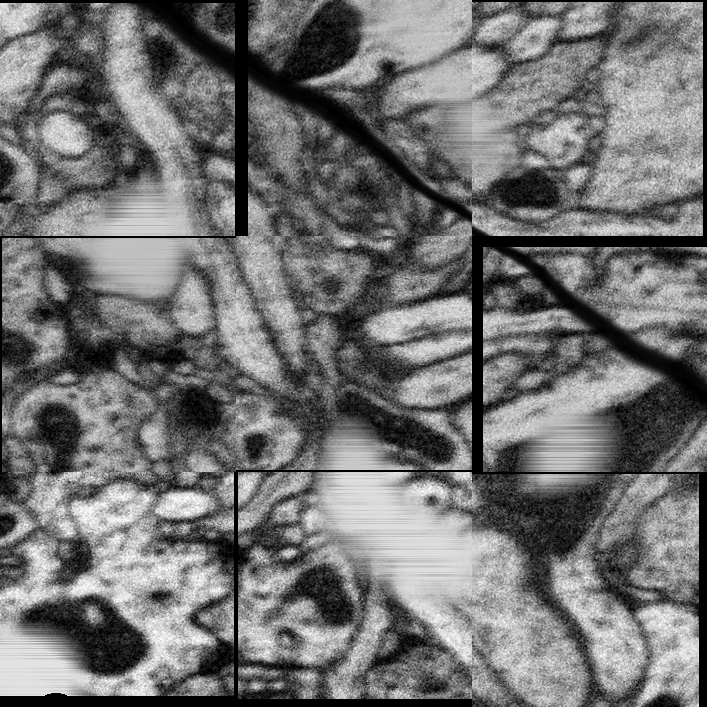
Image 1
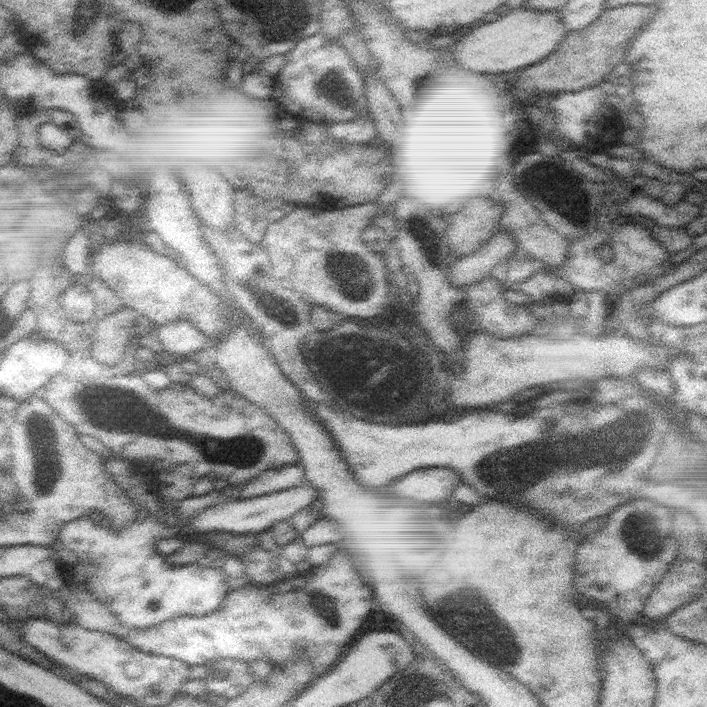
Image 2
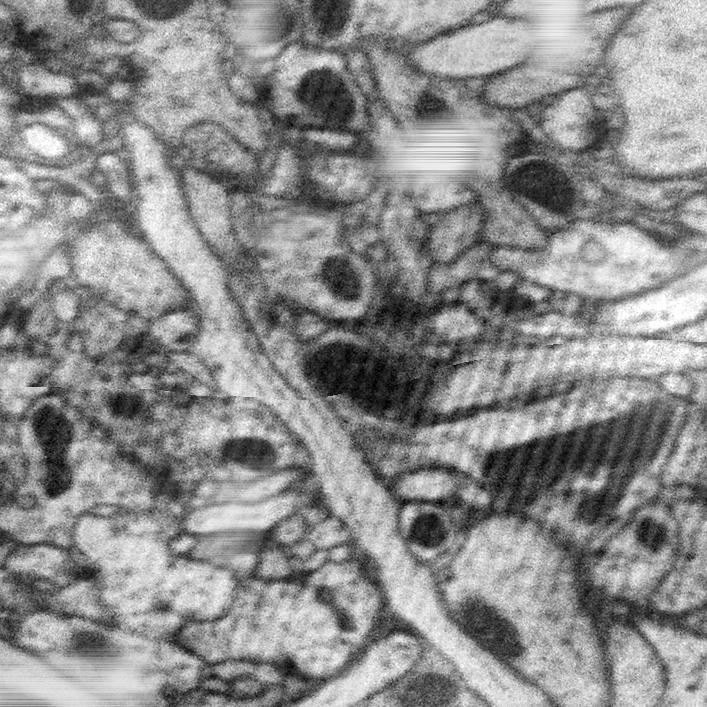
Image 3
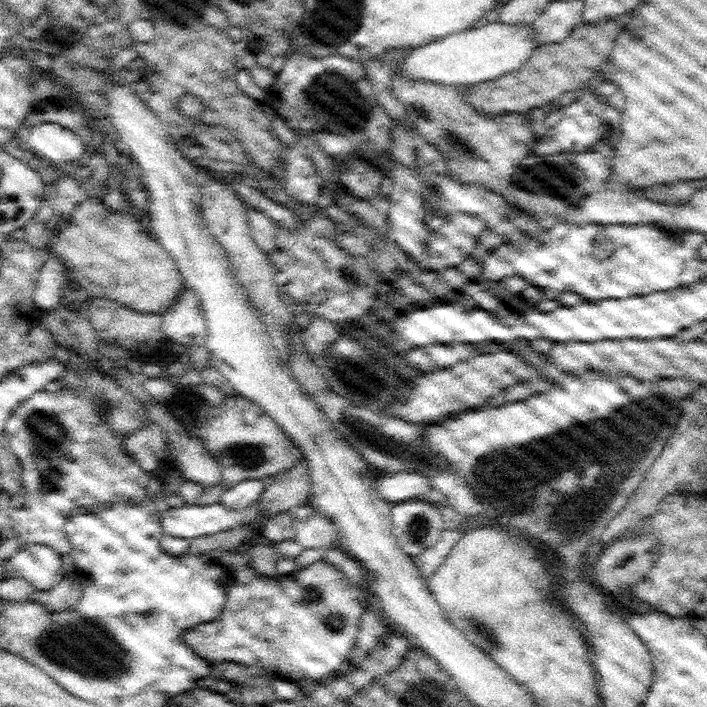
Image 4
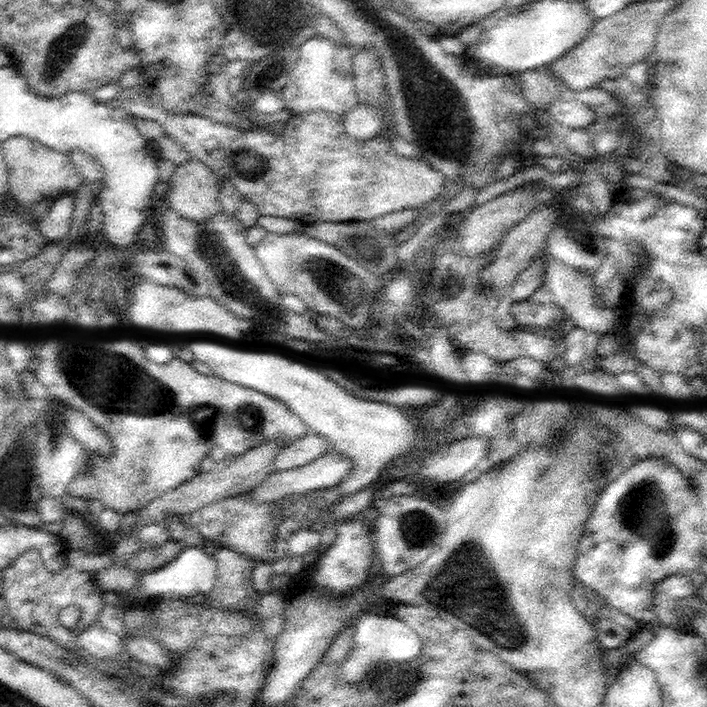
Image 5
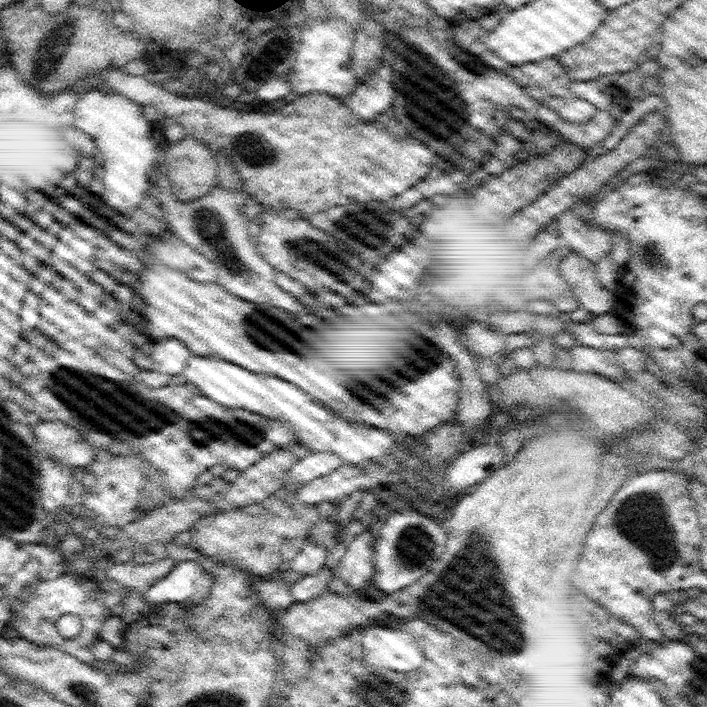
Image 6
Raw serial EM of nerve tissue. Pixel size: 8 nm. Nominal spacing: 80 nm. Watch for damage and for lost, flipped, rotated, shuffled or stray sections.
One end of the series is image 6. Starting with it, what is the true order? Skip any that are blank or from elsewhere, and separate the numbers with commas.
6, 5, 2, 3, 4, 1

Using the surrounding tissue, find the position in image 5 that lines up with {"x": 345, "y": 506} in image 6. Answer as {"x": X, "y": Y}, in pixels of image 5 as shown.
{"x": 346, "y": 489}

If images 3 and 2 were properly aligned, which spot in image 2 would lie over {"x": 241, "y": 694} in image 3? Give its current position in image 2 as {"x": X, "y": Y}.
{"x": 231, "y": 695}

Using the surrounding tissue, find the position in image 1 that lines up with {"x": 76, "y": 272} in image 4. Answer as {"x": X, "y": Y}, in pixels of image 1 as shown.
{"x": 83, "y": 267}

